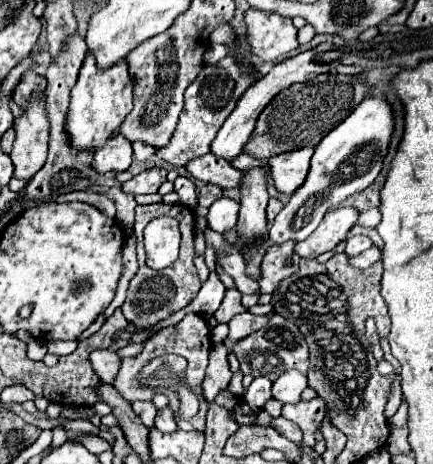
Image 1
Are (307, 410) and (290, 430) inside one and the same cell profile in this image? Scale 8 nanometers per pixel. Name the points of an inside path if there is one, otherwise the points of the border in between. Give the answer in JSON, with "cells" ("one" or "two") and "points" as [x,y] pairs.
{"cells":"two","points":[[281,416],[293,421],[300,427],[303,433],[303,444]]}

